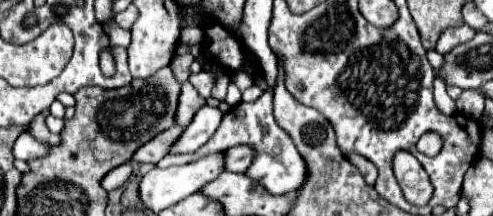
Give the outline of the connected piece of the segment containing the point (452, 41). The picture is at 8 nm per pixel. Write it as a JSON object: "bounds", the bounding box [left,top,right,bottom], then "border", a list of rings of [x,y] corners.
{"bounds":[437,25,477,55],"border":[[[461,25],[461,27],[447,29],[447,31],[439,37],[439,41],[437,41],[437,51],[439,51],[441,55],[445,55],[445,53],[449,53],[449,49],[455,49],[457,45],[461,45],[461,43],[465,43],[465,41],[471,41],[475,33],[477,33],[477,31],[475,31],[475,29],[469,29],[469,25]]]}

